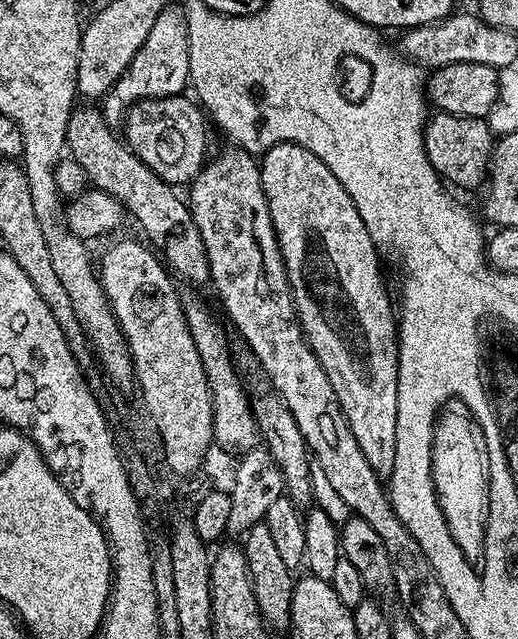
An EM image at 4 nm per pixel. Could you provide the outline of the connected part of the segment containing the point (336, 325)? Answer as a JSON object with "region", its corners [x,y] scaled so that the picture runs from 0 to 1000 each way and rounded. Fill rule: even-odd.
{"region":[[[546,224],[523,230],[512,238],[502,247],[500,257],[508,299],[519,319],[523,349],[535,369],[535,380],[542,388],[542,404],[550,413],[558,448],[566,457],[569,487],[581,507],[581,516],[589,520],[589,535],[597,538],[600,549],[616,562],[624,581],[631,581],[631,593],[639,593],[639,606],[647,612],[647,618],[654,624],[654,637],[678,668],[678,681],[685,681],[685,693],[693,693],[693,700],[701,700],[701,712],[708,712],[708,725],[716,725],[716,737],[724,740],[728,748],[749,750],[759,742],[763,731],[763,631],[766,629],[770,509],[763,501],[761,473],[759,477],[751,473],[751,459],[743,454],[743,440],[736,435],[734,405],[737,407],[737,404],[732,401],[732,391],[720,382],[716,368],[708,368],[708,355],[701,355],[701,343],[693,343],[693,330],[685,330],[685,318],[678,311],[678,305],[670,305],[662,286],[654,286],[654,280],[647,280],[647,274],[639,274],[639,268],[631,268],[631,261],[622,252],[608,243],[600,243],[600,236],[593,236],[581,227]]]}

